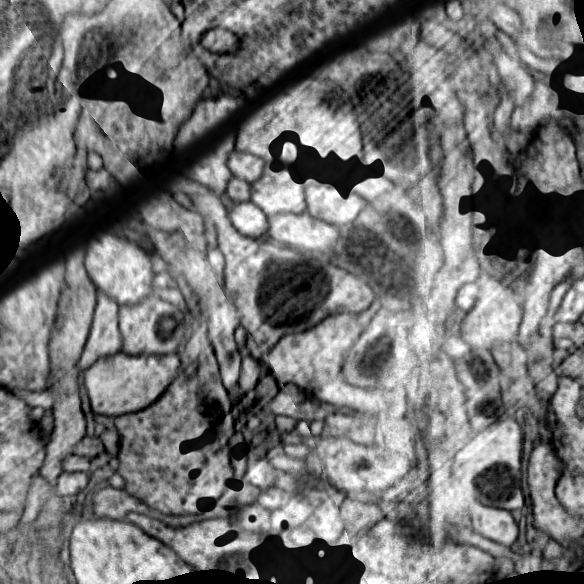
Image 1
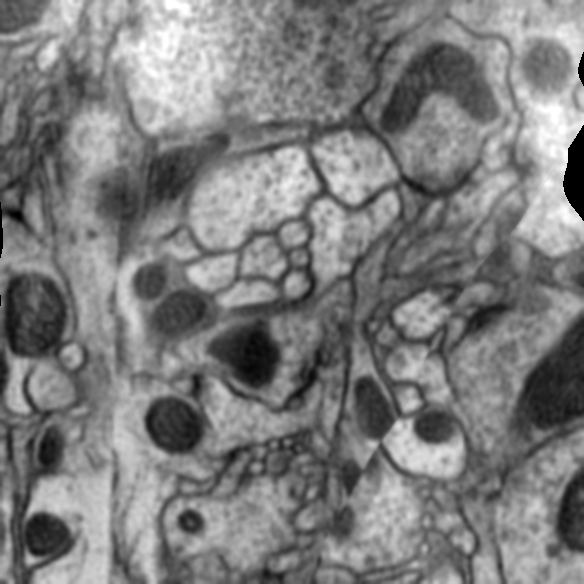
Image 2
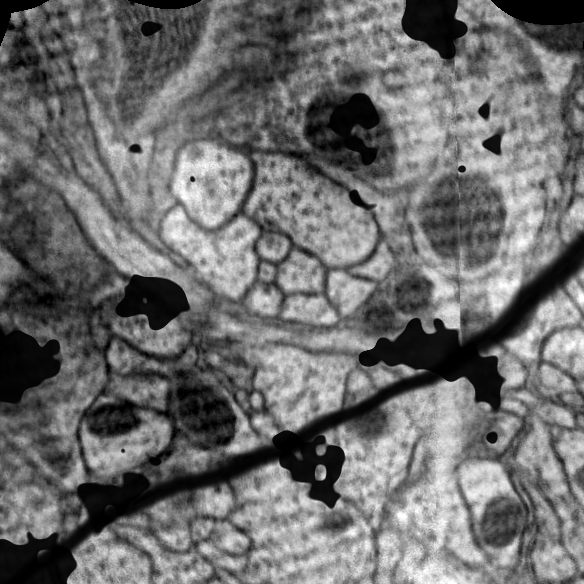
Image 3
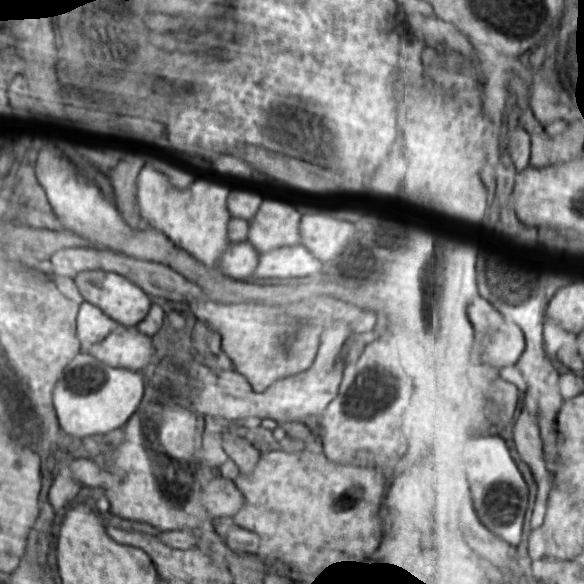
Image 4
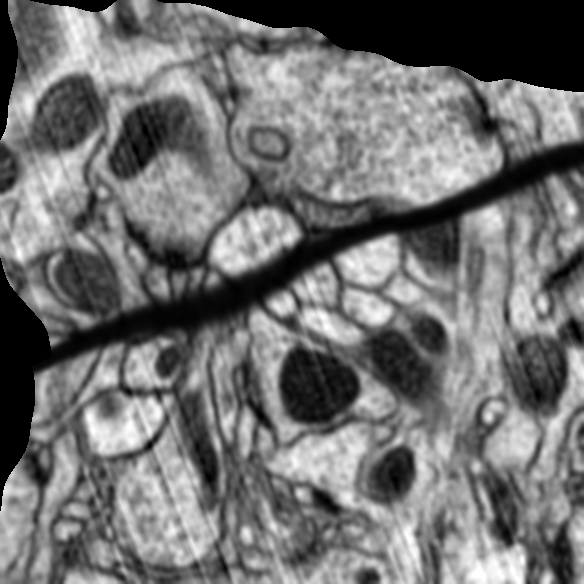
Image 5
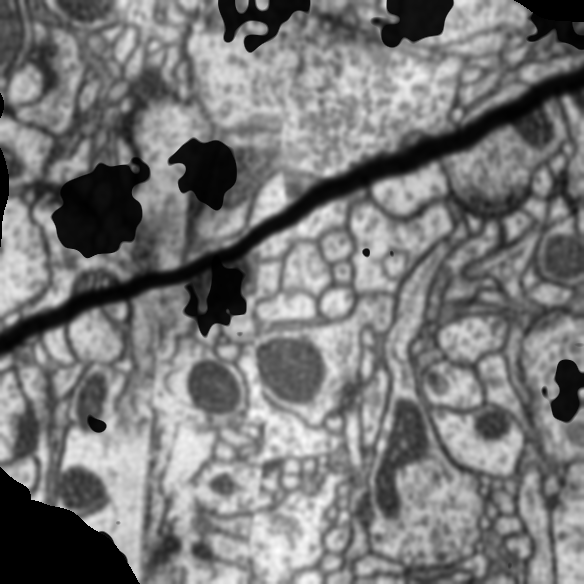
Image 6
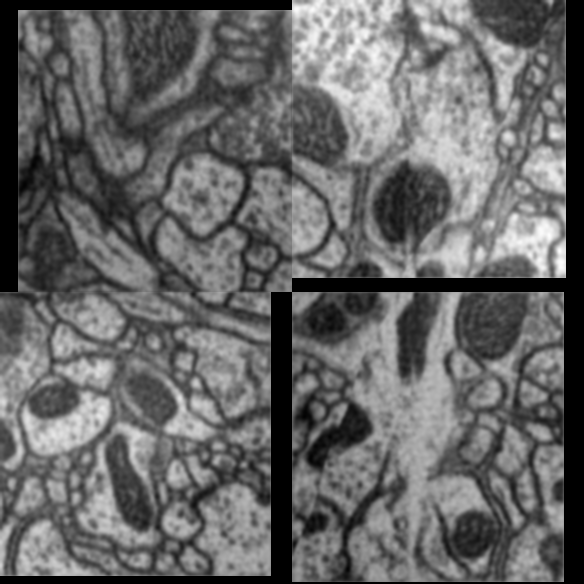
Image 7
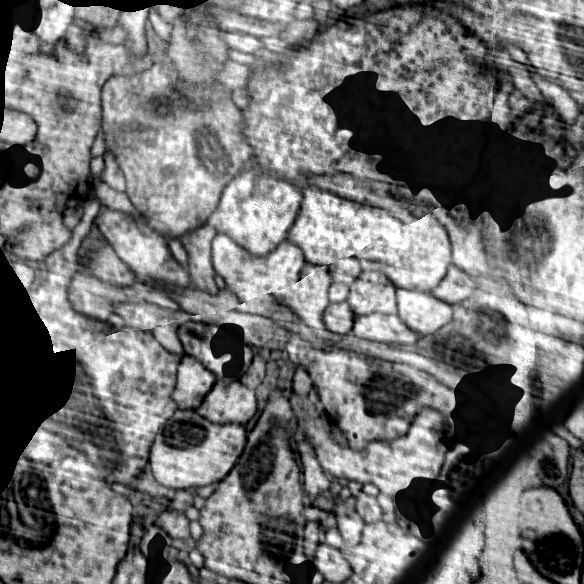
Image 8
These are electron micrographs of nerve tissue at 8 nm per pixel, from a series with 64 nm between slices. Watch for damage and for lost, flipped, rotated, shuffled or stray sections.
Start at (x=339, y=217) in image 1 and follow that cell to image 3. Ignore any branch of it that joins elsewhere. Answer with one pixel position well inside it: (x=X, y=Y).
(x=345, y=293)

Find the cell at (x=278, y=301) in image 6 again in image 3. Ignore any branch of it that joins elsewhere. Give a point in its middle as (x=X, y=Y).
(x=313, y=310)

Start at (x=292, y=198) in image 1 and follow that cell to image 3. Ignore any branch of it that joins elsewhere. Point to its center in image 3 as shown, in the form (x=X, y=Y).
(x=302, y=273)

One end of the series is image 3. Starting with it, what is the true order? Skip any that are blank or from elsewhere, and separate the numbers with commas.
3, 7, 4, 8, 2, 6, 5, 1

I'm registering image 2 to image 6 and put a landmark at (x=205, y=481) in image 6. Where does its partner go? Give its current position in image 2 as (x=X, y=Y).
(x=169, y=520)

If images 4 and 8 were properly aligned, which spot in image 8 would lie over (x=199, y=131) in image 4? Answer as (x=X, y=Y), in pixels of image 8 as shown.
(x=286, y=157)

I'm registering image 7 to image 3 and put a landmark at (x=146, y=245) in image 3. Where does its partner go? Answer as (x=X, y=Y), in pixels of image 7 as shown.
(x=135, y=255)

